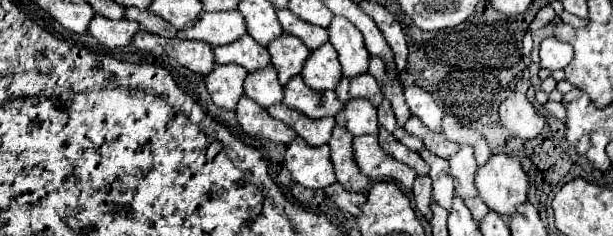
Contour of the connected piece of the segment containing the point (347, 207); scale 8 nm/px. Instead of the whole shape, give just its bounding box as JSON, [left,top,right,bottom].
[325,183,365,217]

